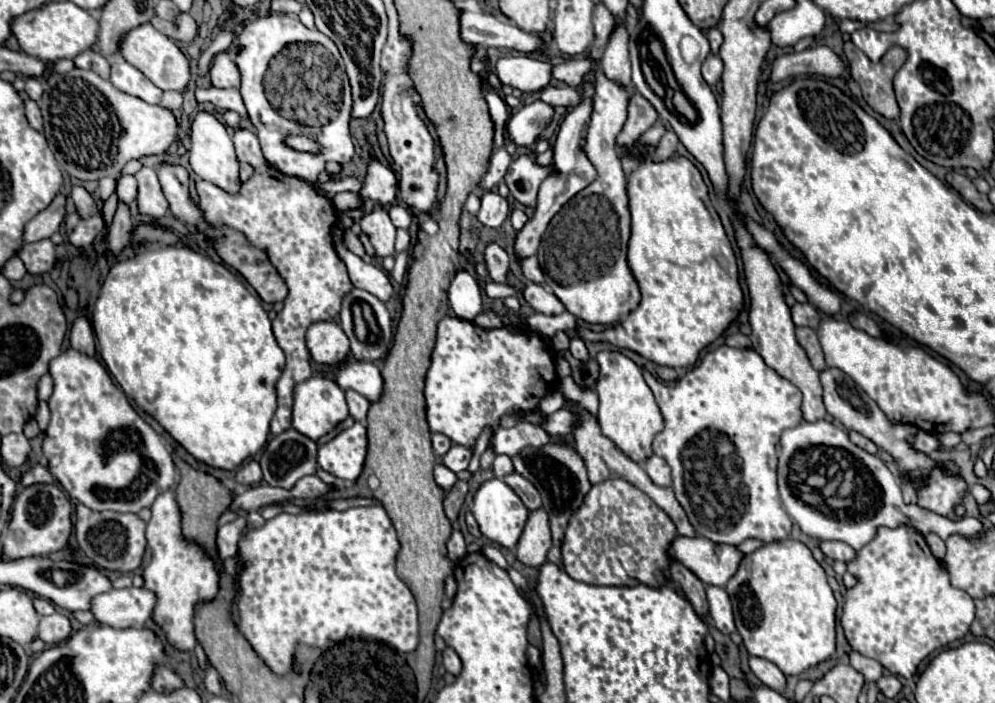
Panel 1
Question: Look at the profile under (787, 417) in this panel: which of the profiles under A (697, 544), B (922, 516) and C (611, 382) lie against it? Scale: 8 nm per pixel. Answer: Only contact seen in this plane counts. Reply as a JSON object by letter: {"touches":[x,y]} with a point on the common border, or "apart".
{"A":{"touches":[714,542]},"B":{"touches":[776,472]},"C":{"touches":[658,408]}}

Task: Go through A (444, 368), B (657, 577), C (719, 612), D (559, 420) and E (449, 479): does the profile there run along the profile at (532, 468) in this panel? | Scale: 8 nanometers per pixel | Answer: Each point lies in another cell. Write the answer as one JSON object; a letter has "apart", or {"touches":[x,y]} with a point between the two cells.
{"A":{"touches":[531,447]},"B":{"touches":[574,512]},"C":"apart","D":{"touches":[559,437]},"E":"apart"}

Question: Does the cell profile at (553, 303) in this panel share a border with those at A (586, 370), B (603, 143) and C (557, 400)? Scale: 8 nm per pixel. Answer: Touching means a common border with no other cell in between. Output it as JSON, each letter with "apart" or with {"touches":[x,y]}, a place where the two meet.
{"A":"apart","B":{"touches":[555,295]},"C":"apart"}

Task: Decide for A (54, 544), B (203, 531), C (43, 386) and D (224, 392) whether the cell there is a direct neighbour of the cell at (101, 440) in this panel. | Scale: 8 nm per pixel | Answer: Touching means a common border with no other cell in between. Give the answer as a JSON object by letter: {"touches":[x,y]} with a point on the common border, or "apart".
{"A":{"touches":[64,492]},"B":{"touches":[174,469]},"C":{"touches":[53,386]},"D":{"touches":[131,402]}}

